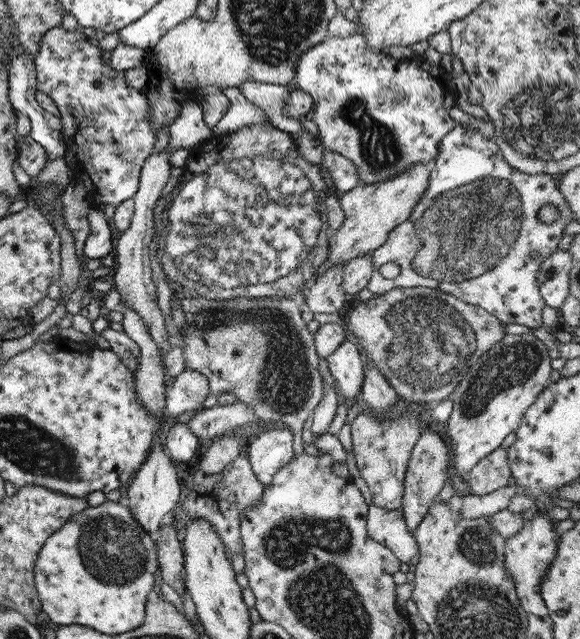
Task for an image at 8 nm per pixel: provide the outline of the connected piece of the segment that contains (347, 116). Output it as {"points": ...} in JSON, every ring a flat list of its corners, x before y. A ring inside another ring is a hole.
{"points":[[358,33,345,36,344,38,326,36,322,41,314,44,314,46,310,47,307,51,304,51,295,62,293,77,291,78,290,84,288,84,288,88,303,90,315,100,313,111,308,114,307,117,318,126,318,139,321,141,324,148,334,151,354,163,358,173,358,185,368,186,368,184,384,182,384,180,388,178,392,179,392,176,396,176,396,174,402,172,405,168,408,168,414,163,431,164,433,158,436,156,440,140,456,125,455,120,450,118,448,114,448,109,455,104,456,99,453,85,448,75,440,66,432,66,432,64,429,64,423,57,375,51,367,47,365,38]]}

